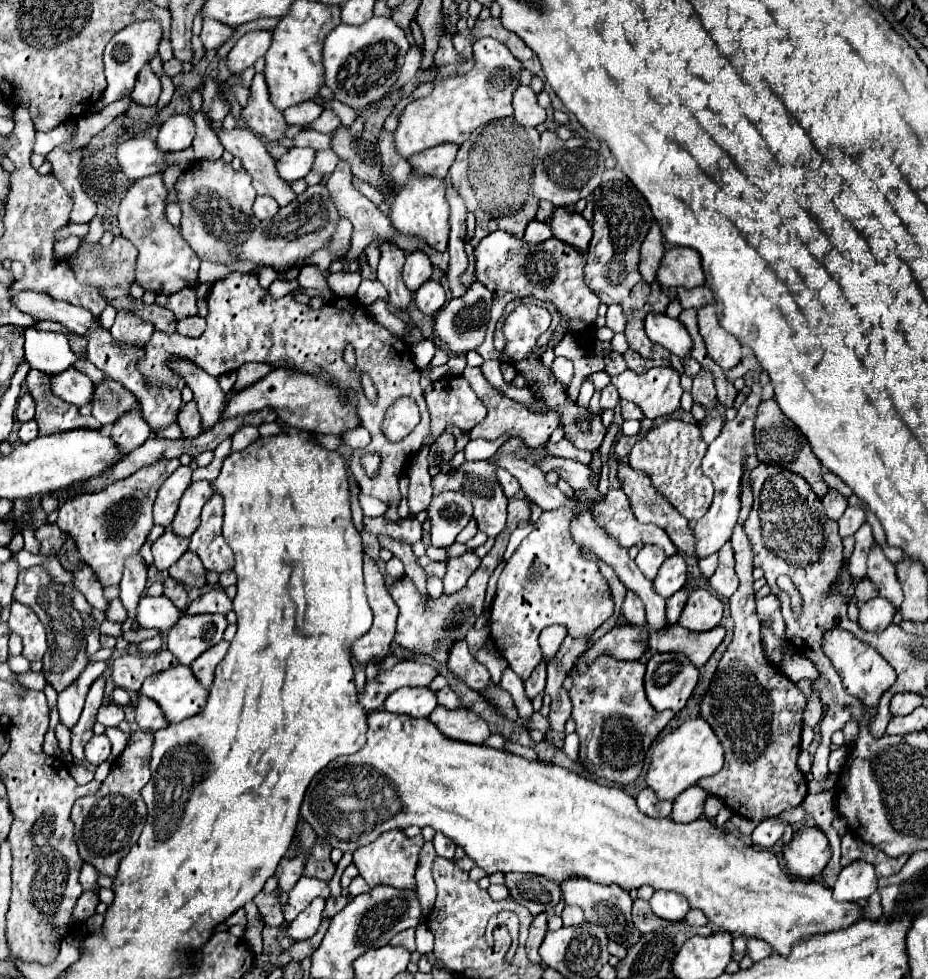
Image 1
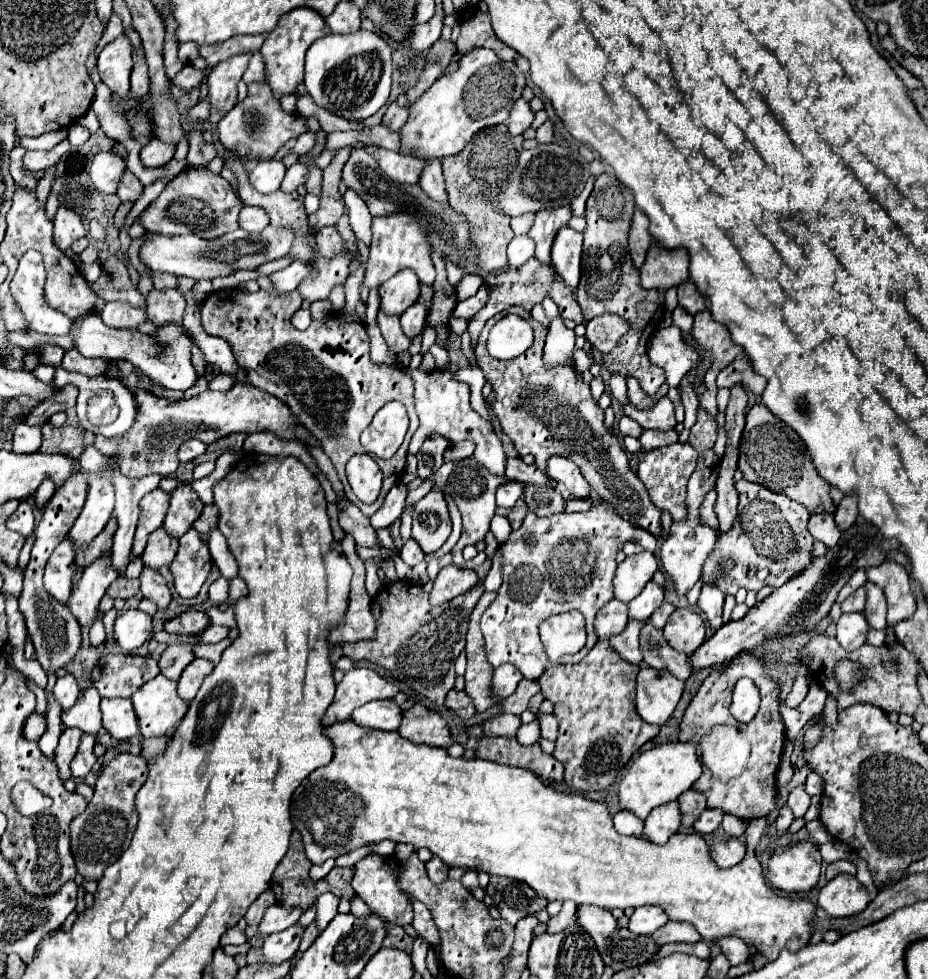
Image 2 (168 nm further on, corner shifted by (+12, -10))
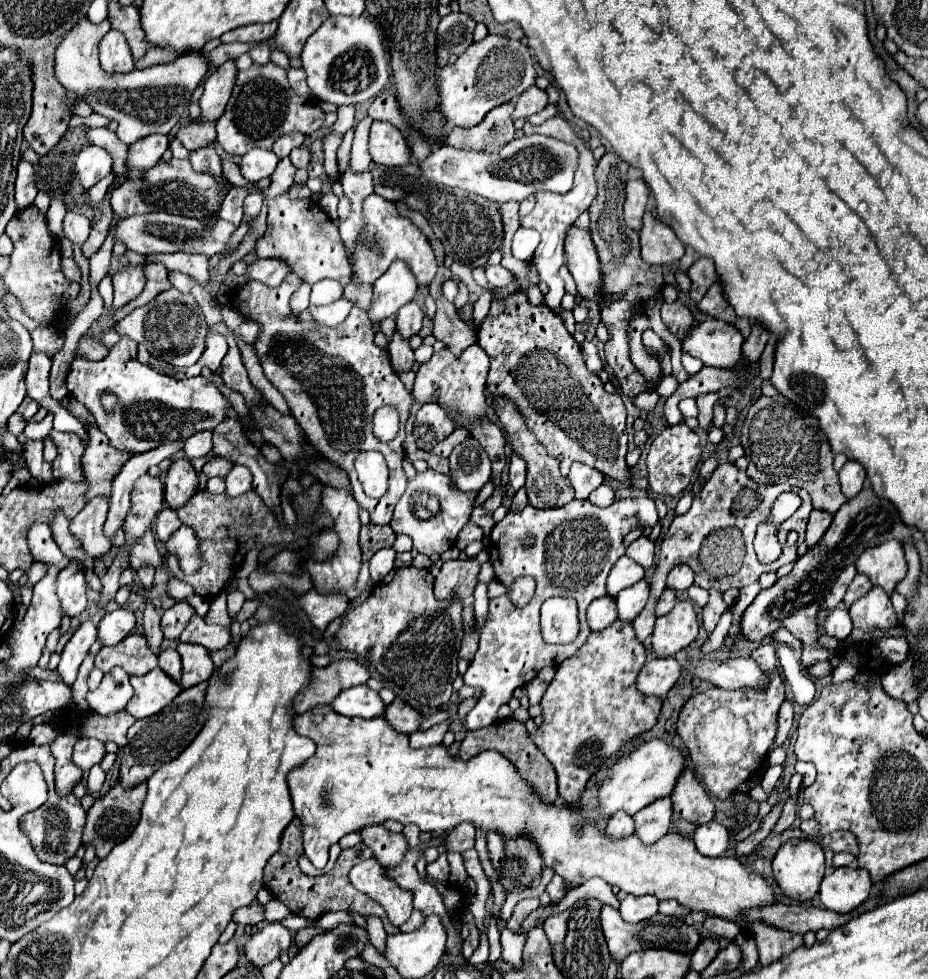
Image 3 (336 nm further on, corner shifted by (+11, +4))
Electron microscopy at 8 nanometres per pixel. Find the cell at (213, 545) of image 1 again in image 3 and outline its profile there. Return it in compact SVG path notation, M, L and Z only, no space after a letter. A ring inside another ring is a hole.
M181 526L171 538L165 542L169 554L175 554L181 562L181 570L185 574L193 574L199 568L199 544L197 536L189 526Z

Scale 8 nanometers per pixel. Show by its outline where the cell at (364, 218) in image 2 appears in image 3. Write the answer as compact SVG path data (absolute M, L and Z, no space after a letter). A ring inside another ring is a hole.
M365 116L355 128L355 140L353 140L353 148L351 148L351 168L353 170L367 170L371 164L371 156L367 152L367 136L369 136L371 122L373 120L369 116Z

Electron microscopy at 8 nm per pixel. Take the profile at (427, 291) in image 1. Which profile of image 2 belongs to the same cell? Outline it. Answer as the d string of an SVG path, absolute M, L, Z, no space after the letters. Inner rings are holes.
M420 302L412 304L412 306L400 316L404 334L406 334L408 338L418 336L418 334L424 330L424 326L426 326L426 318L428 318L428 310L426 310Z

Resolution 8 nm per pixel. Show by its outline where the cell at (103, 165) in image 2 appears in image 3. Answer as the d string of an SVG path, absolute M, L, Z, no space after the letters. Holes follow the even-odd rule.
M85 146L75 156L75 172L79 176L79 182L85 190L95 186L101 178L105 178L111 172L111 156L103 148L97 146Z

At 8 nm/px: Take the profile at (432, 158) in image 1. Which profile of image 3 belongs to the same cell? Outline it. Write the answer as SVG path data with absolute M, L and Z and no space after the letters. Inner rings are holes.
M373 122L369 134L369 154L373 162L383 166L409 164L409 148L399 130L389 122Z

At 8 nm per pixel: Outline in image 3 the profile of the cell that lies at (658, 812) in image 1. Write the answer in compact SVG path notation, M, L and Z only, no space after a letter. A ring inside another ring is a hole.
M617 812L617 816L611 816L609 822L607 822L607 828L605 828L605 834L611 838L611 840L619 840L619 838L625 838L625 836L631 836L633 834L633 818L625 812Z

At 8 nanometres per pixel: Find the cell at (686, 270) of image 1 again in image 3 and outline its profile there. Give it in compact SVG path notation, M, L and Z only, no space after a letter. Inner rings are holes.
M645 212L639 236L641 256L649 264L673 264L685 254L685 246L681 244L681 240L677 240L675 232L667 224L653 218L651 212Z

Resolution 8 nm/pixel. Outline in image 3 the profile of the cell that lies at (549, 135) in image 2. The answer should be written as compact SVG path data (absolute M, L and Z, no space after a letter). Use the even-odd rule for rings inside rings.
M555 116L555 118L549 118L547 122L543 122L541 126L533 126L529 122L525 122L523 126L523 132L525 134L545 134L545 136L551 136L551 138L557 138L557 140L563 140L567 144L575 144L577 152L579 152L579 166L577 166L577 172L575 172L575 182L573 182L573 188L567 192L567 194L555 194L555 192L537 192L537 204L535 208L525 216L521 218L521 226L525 228L533 228L541 234L541 242L533 254L533 262L537 266L537 272L541 276L541 280L545 280L549 284L549 292L545 294L545 304L549 308L553 308L553 312L561 314L561 298L565 294L565 288L563 288L563 280L559 278L559 268L565 264L565 250L563 250L563 244L565 244L565 236L567 236L567 230L573 226L573 222L579 218L581 212L589 210L591 202L595 200L597 196L597 182L595 182L595 176L593 176L593 168L595 168L595 158L593 158L593 152L585 146L585 142L575 134L575 130L571 128L571 124L567 120L563 120L561 116Z

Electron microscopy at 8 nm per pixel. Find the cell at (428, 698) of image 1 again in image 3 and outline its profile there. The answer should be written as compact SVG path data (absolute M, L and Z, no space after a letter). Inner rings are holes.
M365 684L341 690L329 706L333 712L341 716L349 716L349 718L353 716L375 718L375 716L383 716L385 712L385 704L379 698L379 694L369 690Z

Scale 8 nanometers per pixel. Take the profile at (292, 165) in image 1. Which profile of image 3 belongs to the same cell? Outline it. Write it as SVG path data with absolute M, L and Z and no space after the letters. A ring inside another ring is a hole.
M253 148L245 156L241 156L239 172L249 182L259 182L261 178L269 178L275 172L277 162L279 162L279 158L273 152L261 150L261 148Z

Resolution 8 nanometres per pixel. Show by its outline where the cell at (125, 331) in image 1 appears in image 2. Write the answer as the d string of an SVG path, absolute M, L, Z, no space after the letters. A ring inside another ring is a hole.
M108 302L102 310L102 320L106 326L134 330L146 320L146 312L126 306L126 302Z

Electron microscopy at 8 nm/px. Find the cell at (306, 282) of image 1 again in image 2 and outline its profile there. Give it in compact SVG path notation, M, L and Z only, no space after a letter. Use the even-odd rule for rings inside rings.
M294 260L288 268L270 274L270 280L280 292L292 292L292 290L296 290L300 286L300 282L308 276L308 272L310 272L308 262Z

